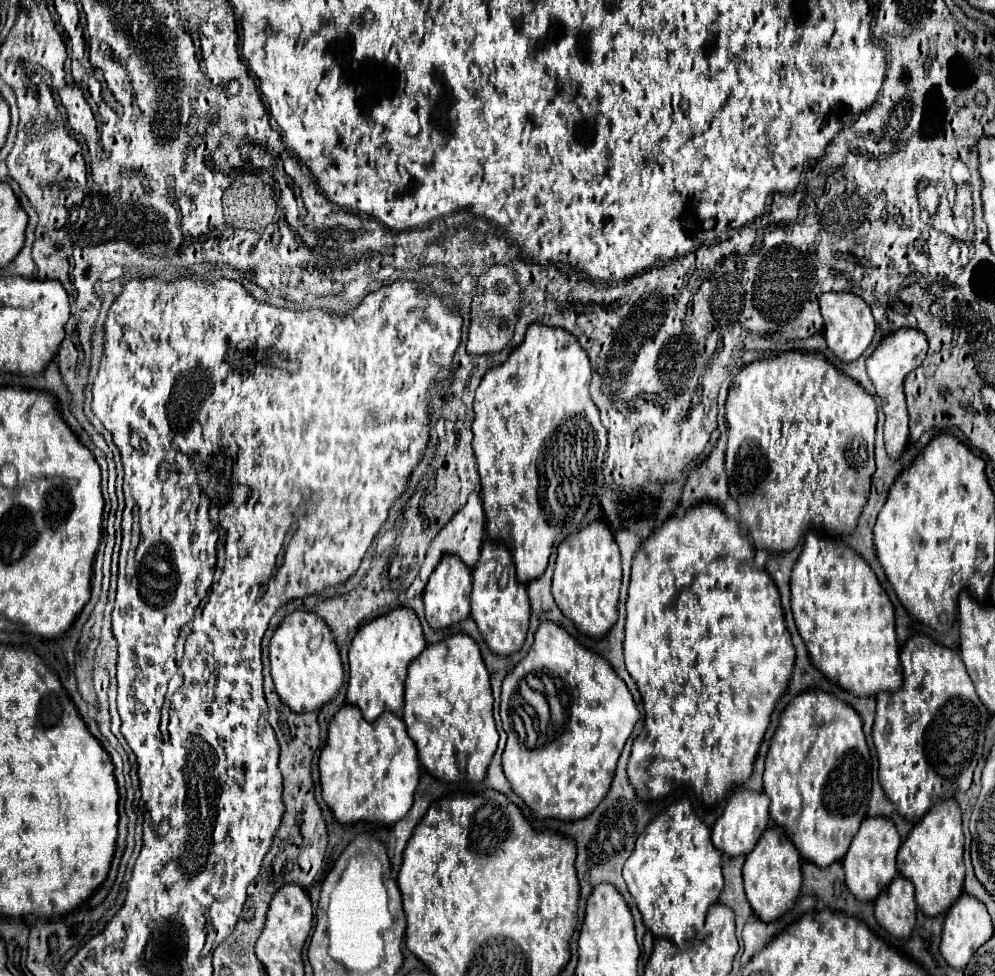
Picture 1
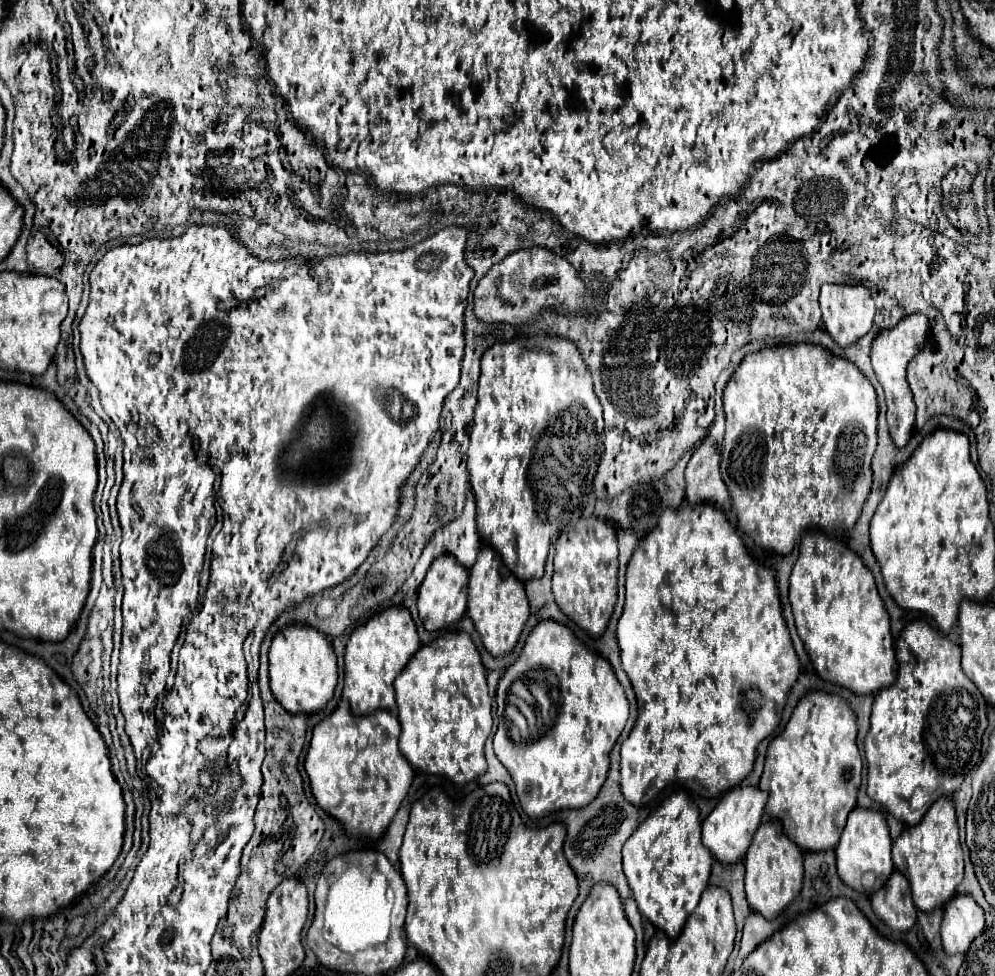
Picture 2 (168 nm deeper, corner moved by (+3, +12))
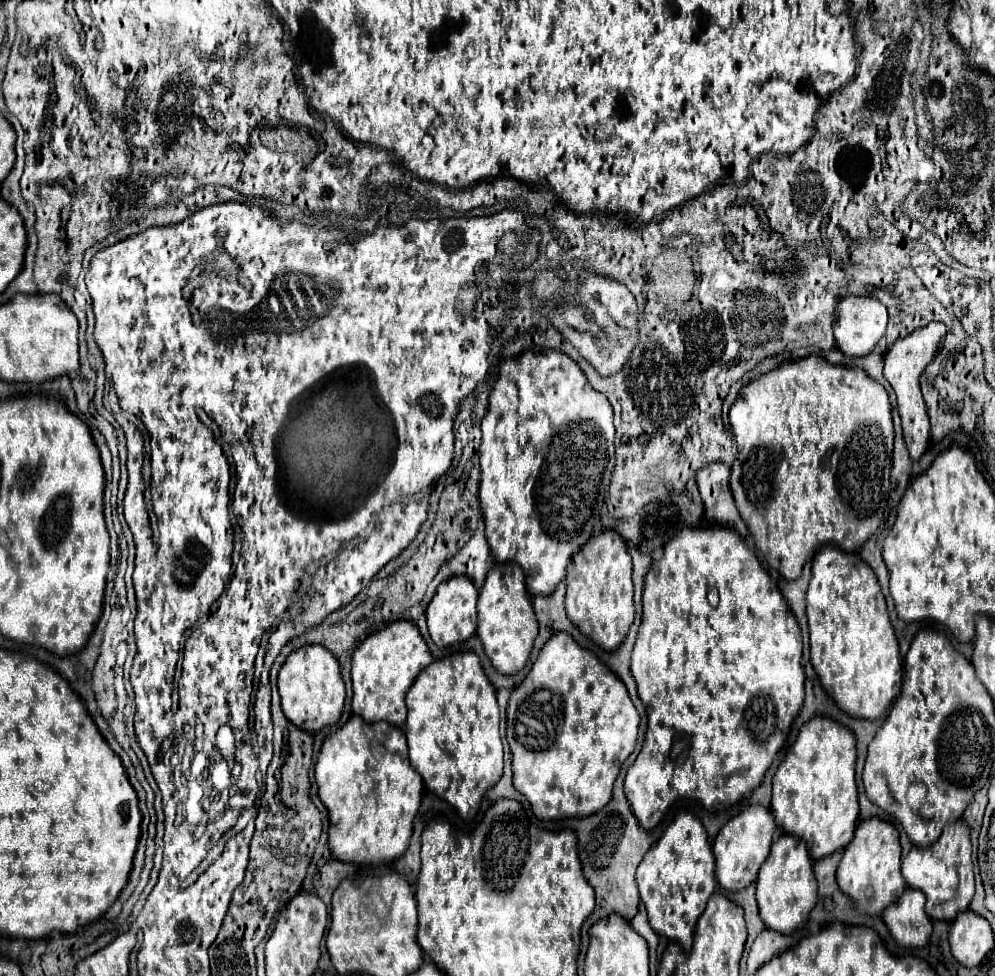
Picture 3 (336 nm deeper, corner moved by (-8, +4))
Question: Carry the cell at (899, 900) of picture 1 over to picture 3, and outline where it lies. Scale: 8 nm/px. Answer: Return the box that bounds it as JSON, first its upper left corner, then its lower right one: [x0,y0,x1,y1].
[883,888,931,946]

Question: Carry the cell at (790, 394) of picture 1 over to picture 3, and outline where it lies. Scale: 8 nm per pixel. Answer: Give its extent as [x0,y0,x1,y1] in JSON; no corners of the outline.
[729,354,895,580]

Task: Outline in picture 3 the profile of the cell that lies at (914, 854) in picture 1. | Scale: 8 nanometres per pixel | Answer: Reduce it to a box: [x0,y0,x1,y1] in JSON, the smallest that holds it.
[901,820,975,920]

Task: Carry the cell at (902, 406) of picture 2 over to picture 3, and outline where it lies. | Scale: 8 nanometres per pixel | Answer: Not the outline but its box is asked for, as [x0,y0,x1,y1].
[883,322,945,460]

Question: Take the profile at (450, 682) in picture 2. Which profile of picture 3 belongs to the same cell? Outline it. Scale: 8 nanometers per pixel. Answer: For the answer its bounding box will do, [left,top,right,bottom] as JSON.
[405,652,503,820]

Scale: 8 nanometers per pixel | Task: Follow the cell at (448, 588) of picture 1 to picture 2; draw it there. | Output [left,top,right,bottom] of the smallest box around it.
[418,556,468,632]

